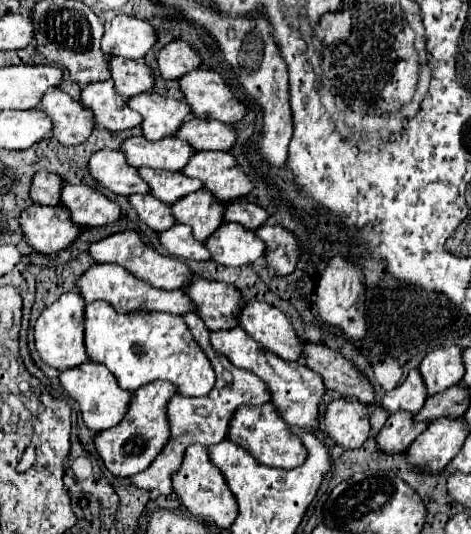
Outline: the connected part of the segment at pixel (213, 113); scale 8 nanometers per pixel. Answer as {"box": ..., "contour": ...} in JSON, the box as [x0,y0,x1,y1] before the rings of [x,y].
{"box":[179,70,245,124],"contour":[[[193,70],[179,78],[179,88],[195,118],[231,124],[245,116],[245,106],[233,98],[229,86],[217,72]]]}

